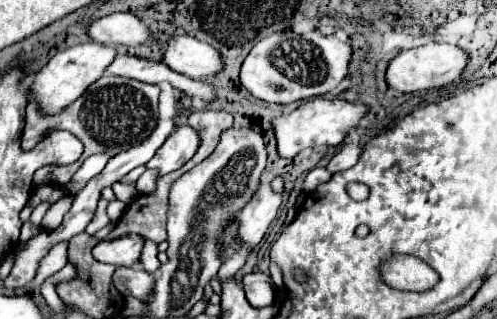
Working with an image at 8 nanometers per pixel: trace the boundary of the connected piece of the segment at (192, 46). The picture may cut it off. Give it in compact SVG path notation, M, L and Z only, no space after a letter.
M175 34L161 46L163 62L179 74L189 78L205 78L217 74L223 68L221 54L205 42L199 42L191 36Z

